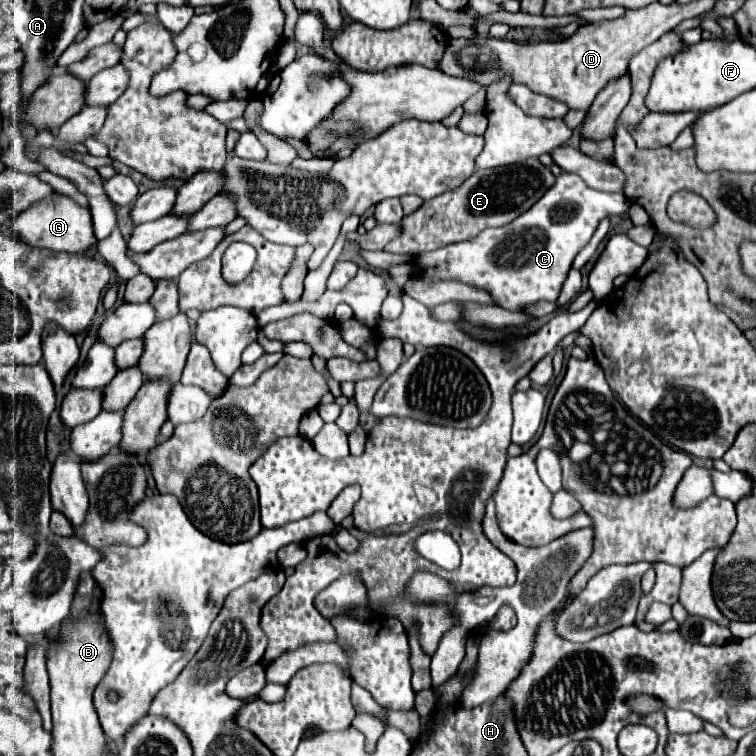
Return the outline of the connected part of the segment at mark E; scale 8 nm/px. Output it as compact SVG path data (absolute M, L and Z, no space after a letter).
M529 158L523 164L509 164L493 170L477 170L457 190L439 194L423 202L423 206L413 214L405 216L401 220L401 236L389 242L385 250L399 254L423 254L453 242L475 238L485 228L505 226L513 222L517 216L521 216L525 210L529 210L541 198L541 194L545 194L545 190L553 186L553 182L555 176L537 158Z

